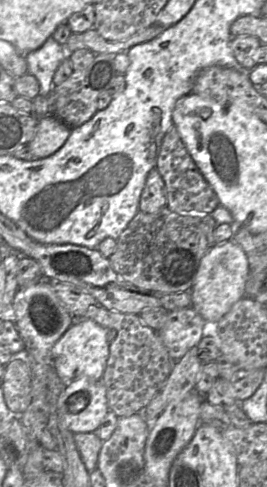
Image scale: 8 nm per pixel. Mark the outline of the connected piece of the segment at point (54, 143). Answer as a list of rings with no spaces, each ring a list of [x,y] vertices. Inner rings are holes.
[[[52,115],[40,117],[33,139],[27,144],[33,159],[41,159],[57,152],[68,139],[71,129]]]

